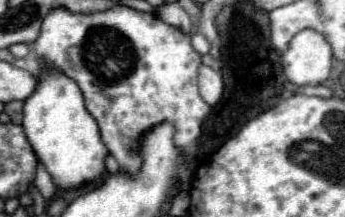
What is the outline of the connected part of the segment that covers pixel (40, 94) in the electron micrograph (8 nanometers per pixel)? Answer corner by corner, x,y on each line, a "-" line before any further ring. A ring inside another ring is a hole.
50,69
40,77
34,95
24,101
22,127
58,189
80,189
106,173
108,149
100,137
98,123
84,107
78,85
60,71

